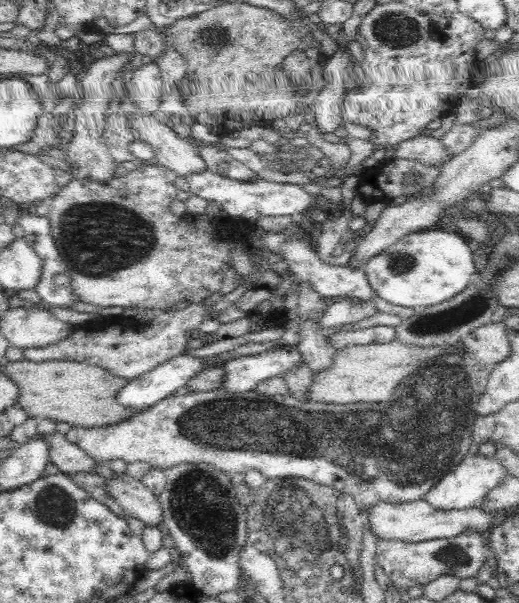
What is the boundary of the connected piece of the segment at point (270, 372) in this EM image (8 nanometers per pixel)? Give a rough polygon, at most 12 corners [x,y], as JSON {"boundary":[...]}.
{"boundary":[[295,345],[223,364],[220,391],[245,393],[305,360]]}

